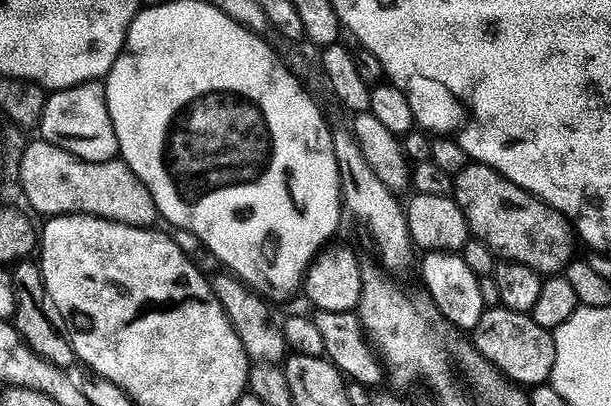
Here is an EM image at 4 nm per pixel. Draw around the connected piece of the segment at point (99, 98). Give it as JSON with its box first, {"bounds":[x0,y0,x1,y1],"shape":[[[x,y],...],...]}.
{"bounds":[37,80,119,162],"shape":[[[99,80],[54,89],[45,102],[37,131],[42,139],[61,146],[61,150],[69,150],[69,154],[85,162],[105,162],[119,156],[117,130],[113,130],[113,118],[109,118],[107,90]]]}

